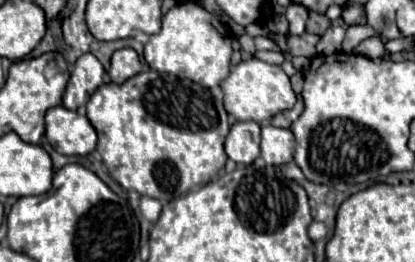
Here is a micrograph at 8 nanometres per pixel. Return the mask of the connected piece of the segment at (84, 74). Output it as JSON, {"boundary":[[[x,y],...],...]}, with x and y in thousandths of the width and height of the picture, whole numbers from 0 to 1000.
{"boundary":[[[198,206],[169,282],[149,405],[164,420],[193,420],[222,351],[246,321],[251,260],[227,206]]]}

